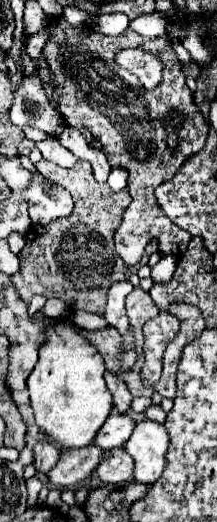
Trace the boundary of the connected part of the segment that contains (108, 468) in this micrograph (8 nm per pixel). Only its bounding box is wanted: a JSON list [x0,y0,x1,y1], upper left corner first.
[96,448,134,484]

